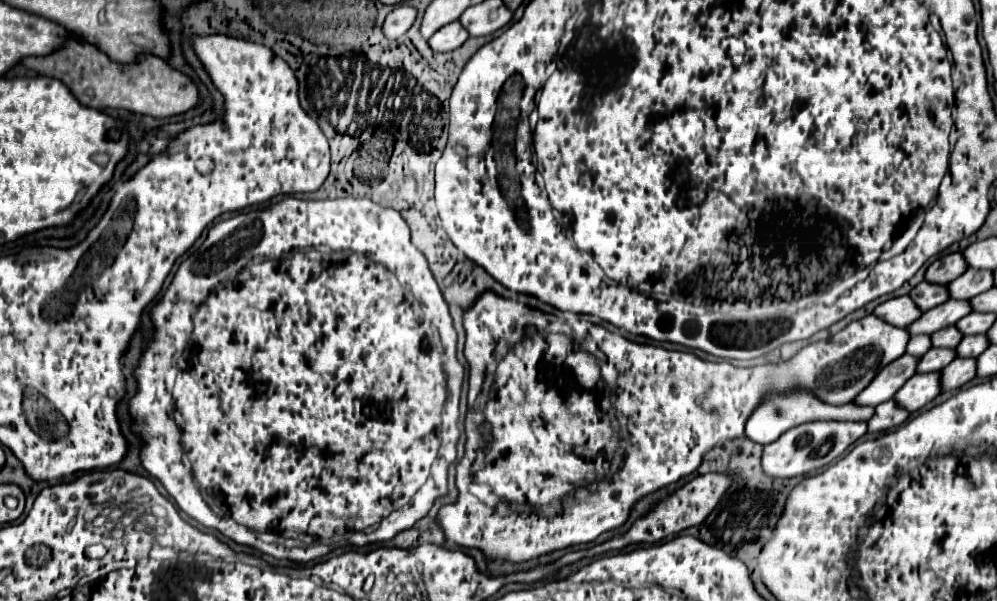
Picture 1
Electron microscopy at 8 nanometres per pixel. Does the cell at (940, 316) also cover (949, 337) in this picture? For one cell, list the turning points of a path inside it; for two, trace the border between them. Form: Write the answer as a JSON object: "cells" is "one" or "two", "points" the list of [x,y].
{"cells":"two","points":[[930,336],[938,332],[938,330],[943,330],[948,326],[955,325]]}

